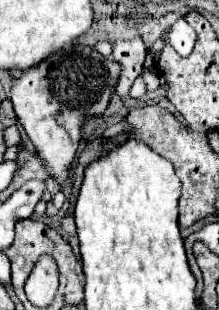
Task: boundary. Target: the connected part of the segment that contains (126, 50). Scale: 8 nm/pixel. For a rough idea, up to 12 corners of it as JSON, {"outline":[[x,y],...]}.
{"outline":[[139,37],[115,43],[113,59],[143,71],[147,49]]}

